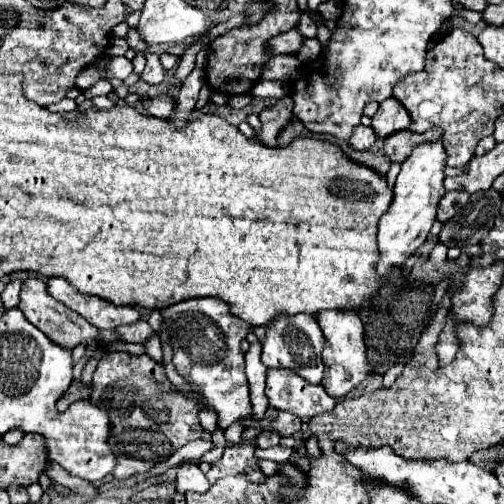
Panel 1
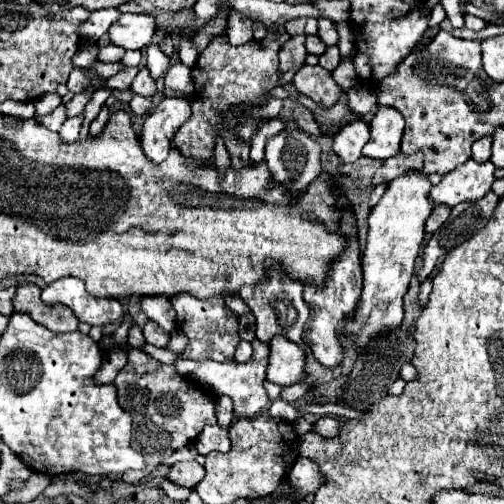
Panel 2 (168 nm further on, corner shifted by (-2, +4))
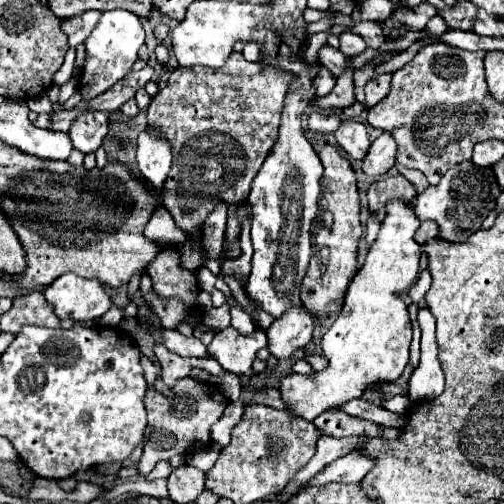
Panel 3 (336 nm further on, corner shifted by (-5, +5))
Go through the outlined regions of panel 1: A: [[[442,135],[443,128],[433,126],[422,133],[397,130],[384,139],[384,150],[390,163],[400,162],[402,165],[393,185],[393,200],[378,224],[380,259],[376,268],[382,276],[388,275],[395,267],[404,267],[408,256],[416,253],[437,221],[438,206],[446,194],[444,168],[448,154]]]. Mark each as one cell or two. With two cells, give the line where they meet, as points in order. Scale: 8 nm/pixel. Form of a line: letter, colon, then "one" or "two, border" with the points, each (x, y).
A: two, border (440, 139), (421, 141), (401, 163)

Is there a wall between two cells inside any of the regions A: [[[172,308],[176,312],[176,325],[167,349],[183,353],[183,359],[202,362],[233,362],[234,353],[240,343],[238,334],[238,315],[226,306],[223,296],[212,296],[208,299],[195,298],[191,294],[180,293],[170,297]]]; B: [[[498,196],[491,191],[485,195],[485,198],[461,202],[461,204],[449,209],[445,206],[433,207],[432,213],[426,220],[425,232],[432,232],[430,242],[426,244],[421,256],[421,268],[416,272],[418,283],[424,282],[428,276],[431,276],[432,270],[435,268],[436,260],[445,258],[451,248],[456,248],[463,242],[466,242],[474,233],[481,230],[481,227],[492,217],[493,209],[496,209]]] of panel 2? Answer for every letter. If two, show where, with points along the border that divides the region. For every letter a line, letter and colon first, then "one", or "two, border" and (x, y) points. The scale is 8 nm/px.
A: two, border (177, 329), (188, 338), (183, 353)
B: two, border (451, 209), (447, 218), (432, 233)

